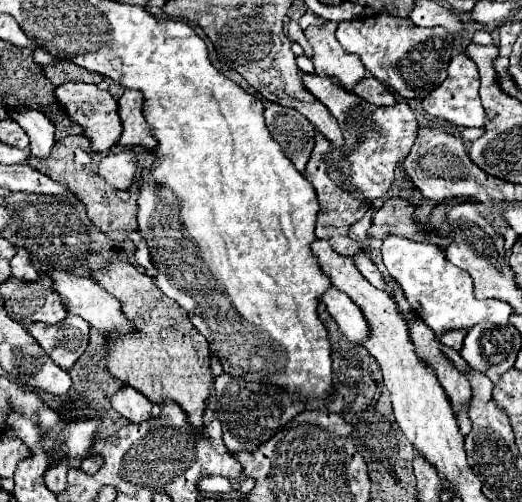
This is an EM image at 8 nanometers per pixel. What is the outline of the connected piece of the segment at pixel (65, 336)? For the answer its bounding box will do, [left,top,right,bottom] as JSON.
[27,315,89,371]

